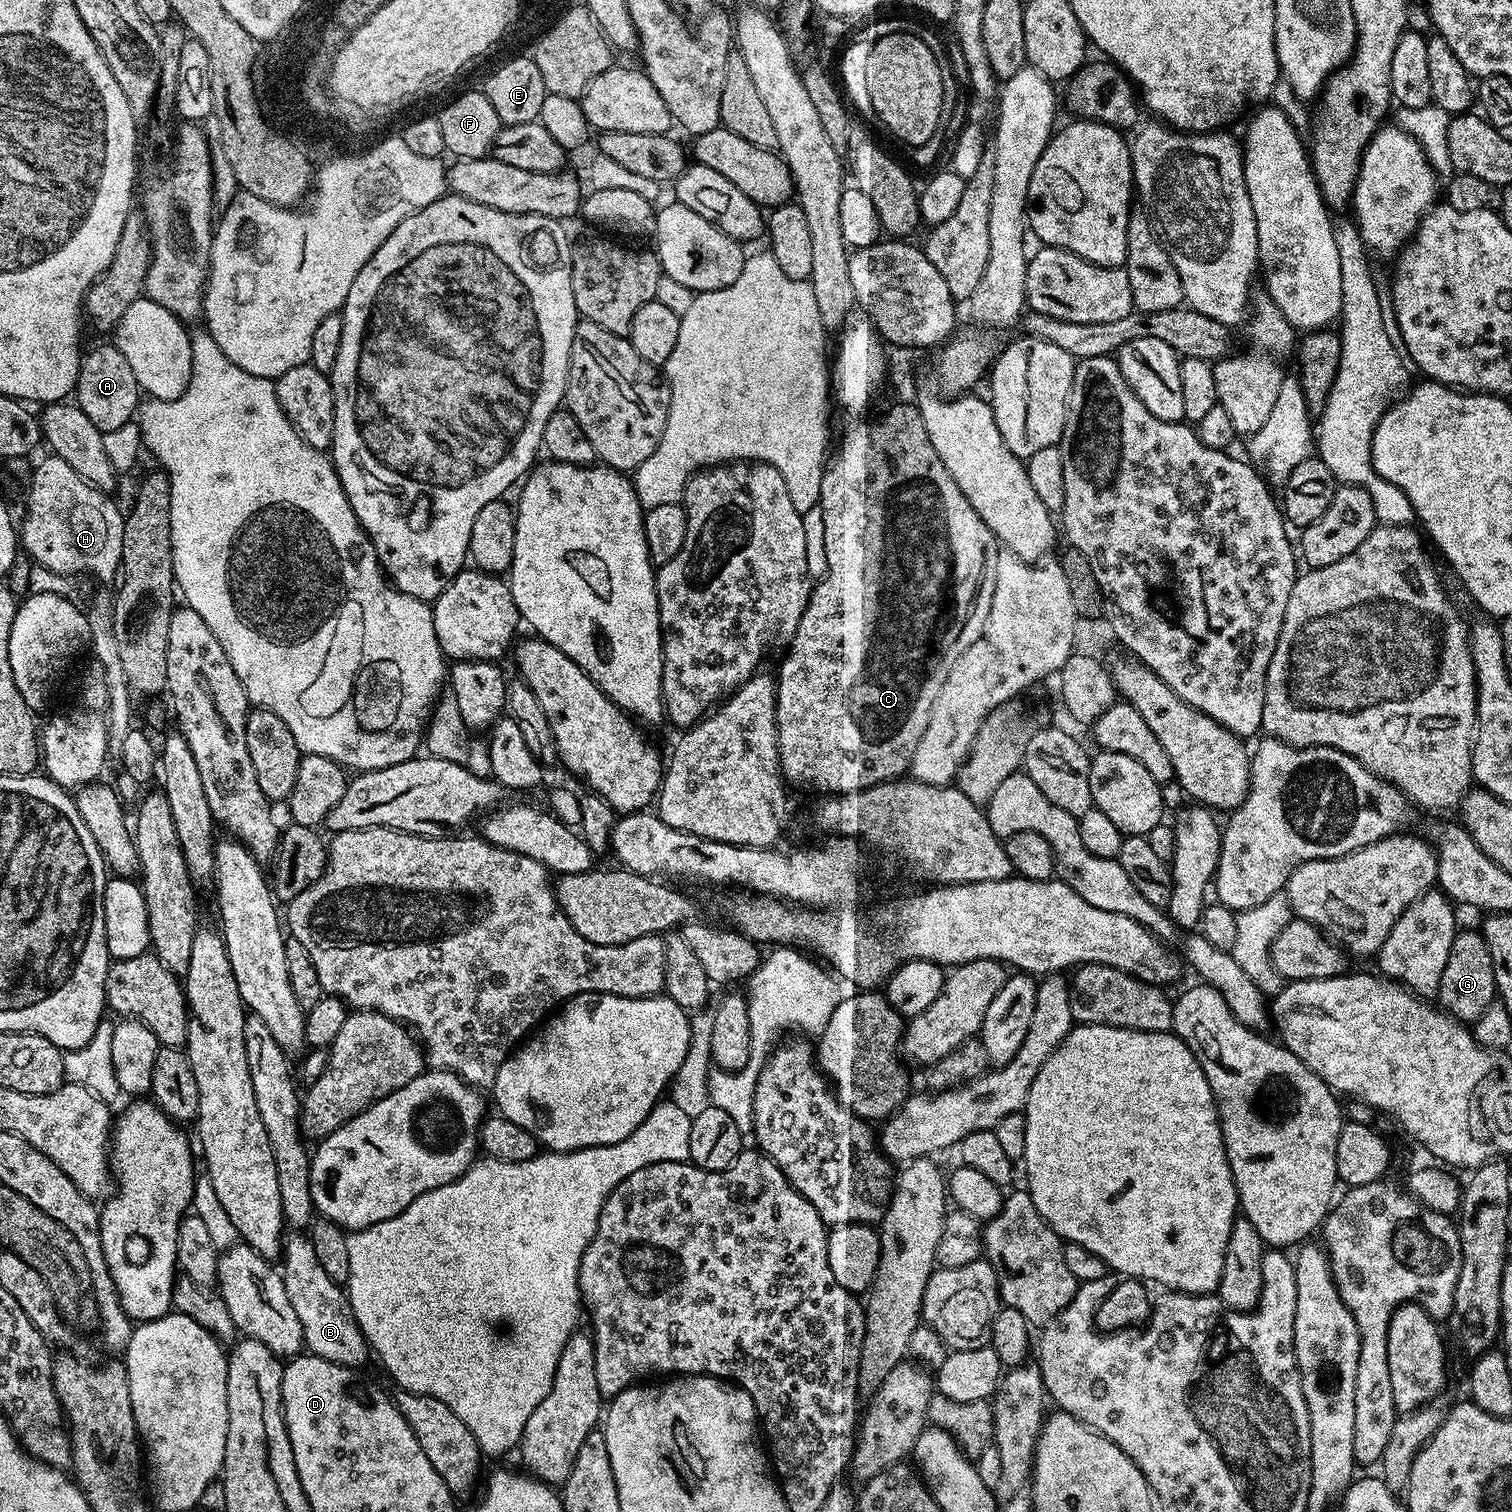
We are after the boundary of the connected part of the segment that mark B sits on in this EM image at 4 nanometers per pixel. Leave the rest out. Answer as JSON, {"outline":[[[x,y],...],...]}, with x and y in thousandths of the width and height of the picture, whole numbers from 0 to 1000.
{"outline":[[[201,816],[193,817],[188,821],[187,843],[189,856],[192,858],[192,864],[194,864],[197,874],[200,874],[201,892],[207,897],[216,898],[216,901],[241,903],[238,902],[242,901],[243,897],[245,899],[243,886],[234,872],[229,854],[226,850],[222,849],[218,843],[216,843],[216,840],[213,840],[213,837],[208,829],[206,819]]]}

